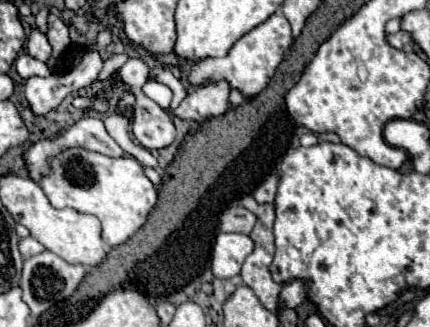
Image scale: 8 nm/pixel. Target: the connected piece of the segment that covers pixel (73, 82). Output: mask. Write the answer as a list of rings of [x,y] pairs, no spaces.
[[[103,29],[99,31],[97,41],[87,49],[85,59],[73,71],[53,73],[49,77],[29,77],[25,81],[25,97],[33,113],[45,115],[53,111],[69,93],[91,85],[103,67],[99,49],[109,45],[109,41],[111,41],[111,29]]]

